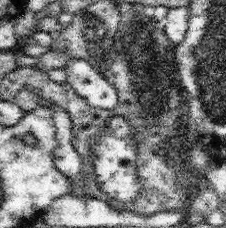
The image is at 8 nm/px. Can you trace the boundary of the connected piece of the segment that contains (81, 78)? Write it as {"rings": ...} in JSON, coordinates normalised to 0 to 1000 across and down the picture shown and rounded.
{"rings":[[[310,259],[283,289],[292,355],[389,461],[442,474],[500,474],[518,456],[518,395],[478,360],[460,325],[416,303],[389,268]]]}

